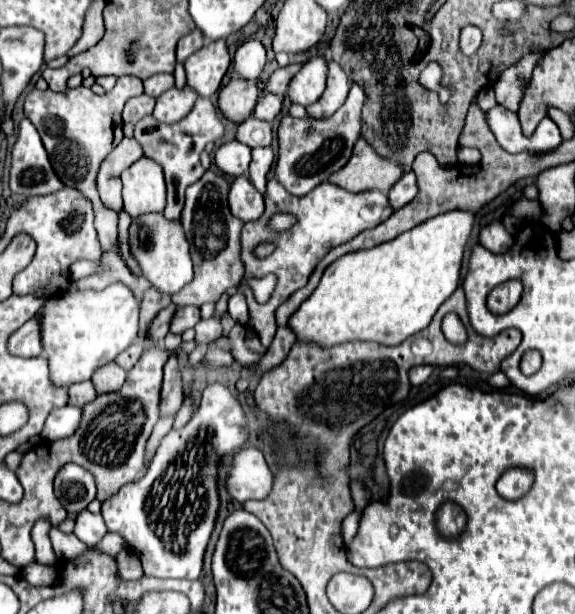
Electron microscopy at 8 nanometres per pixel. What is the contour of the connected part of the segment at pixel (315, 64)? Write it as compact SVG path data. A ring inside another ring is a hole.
M313 56L311 60L301 64L301 70L289 84L289 98L301 106L313 104L325 90L327 78L327 58Z

